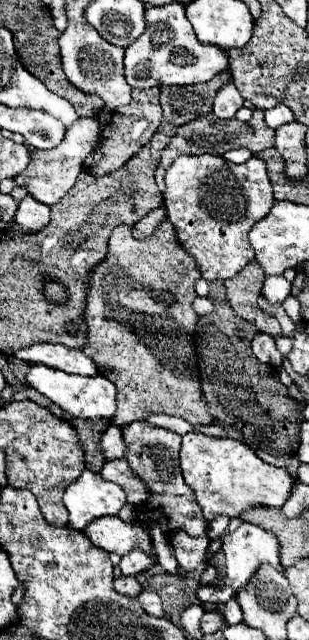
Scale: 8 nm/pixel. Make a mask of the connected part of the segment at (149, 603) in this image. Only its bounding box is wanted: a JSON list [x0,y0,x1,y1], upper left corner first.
[138,589,164,617]

